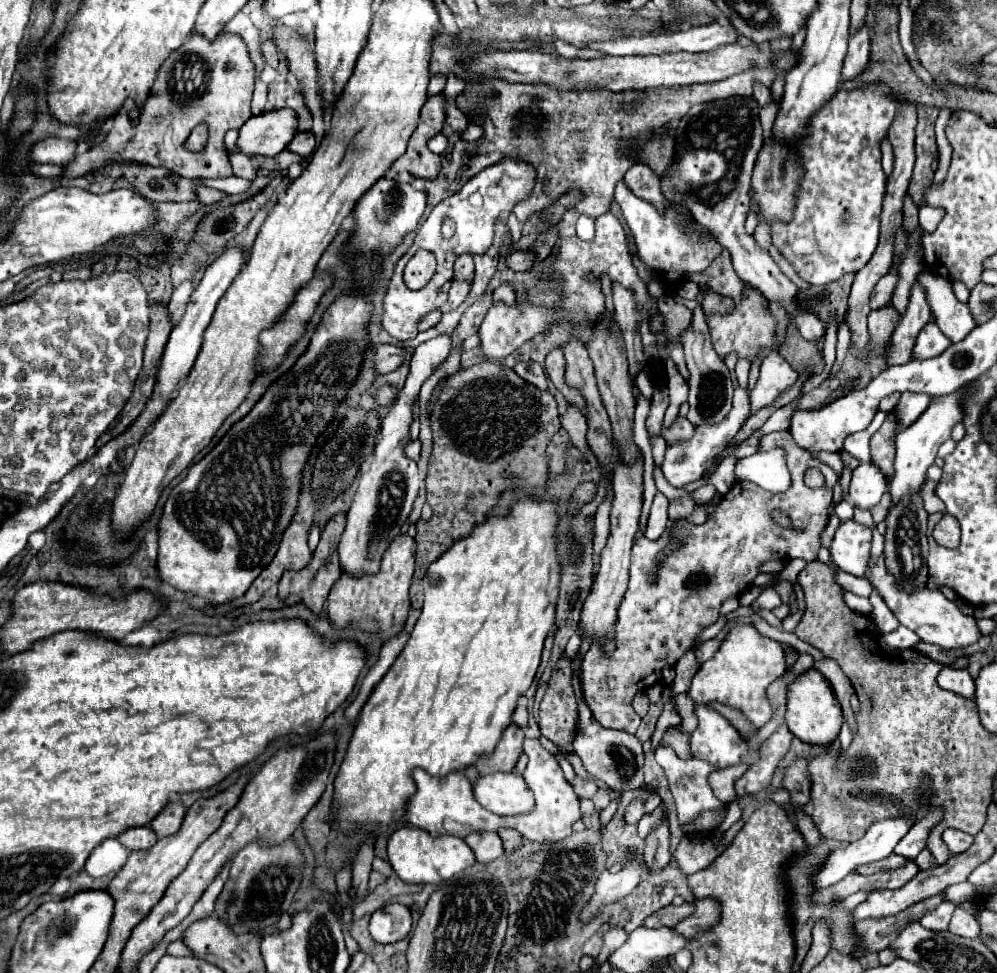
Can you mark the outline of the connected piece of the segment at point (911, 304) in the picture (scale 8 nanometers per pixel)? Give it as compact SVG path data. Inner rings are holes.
M918 278L912 284L910 290L910 298L908 298L908 308L906 312L900 316L900 322L894 330L892 336L892 348L888 354L888 364L906 364L912 356L912 348L916 342L916 334L928 324L930 320L930 310L928 310L928 300L924 290L920 290Z

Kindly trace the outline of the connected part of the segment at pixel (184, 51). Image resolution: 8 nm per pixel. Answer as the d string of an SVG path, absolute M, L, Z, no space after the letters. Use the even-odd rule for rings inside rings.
M222 32L214 42L208 42L206 38L198 34L190 34L190 38L174 50L168 56L168 62L158 72L158 78L154 82L152 94L144 104L144 110L140 114L140 122L132 126L128 120L126 110L122 110L116 120L112 130L108 132L106 140L86 152L78 152L78 156L62 166L62 178L80 178L86 176L88 172L98 172L106 166L106 162L130 162L130 164L146 164L146 166L164 166L184 178L228 178L232 176L232 166L228 162L228 154L224 152L224 134L230 128L240 128L248 118L250 118L250 100L254 92L254 64L248 58L246 44L240 40L236 34L226 34ZM196 124L206 124L208 126L208 146L204 148L202 154L192 154L190 150L184 148L184 142L192 128Z

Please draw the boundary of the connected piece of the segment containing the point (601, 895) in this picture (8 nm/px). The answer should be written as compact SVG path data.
M646 860L642 862L636 862L632 866L626 866L622 868L618 874L612 874L608 870L604 870L596 882L596 892L594 892L594 898L592 902L584 908L584 914L582 914L582 920L588 922L590 916L594 912L598 912L604 904L610 904L610 902L618 902L620 898L624 898L626 894L630 894L638 884L640 884L640 878L642 874L648 870L648 864Z

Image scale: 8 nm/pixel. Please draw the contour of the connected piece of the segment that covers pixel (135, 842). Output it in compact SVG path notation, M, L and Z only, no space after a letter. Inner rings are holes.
M138 826L132 830L126 830L124 834L116 836L128 850L148 850L156 844L156 834L150 826Z

